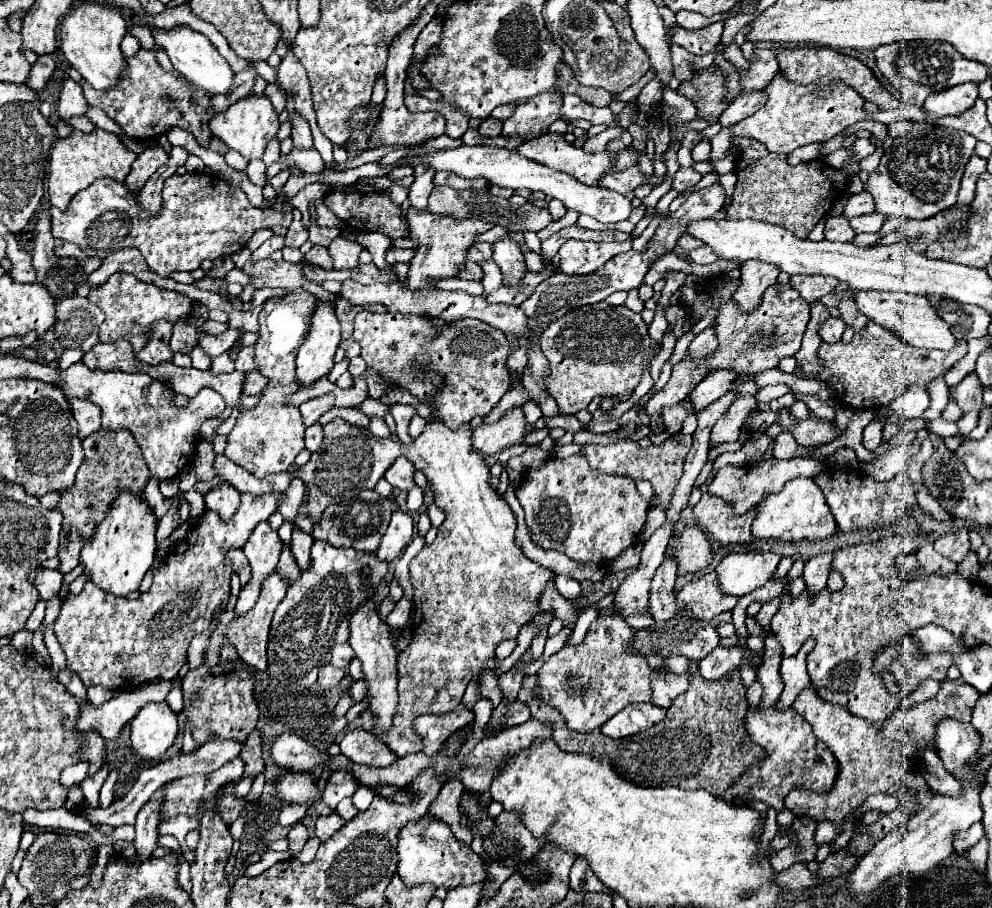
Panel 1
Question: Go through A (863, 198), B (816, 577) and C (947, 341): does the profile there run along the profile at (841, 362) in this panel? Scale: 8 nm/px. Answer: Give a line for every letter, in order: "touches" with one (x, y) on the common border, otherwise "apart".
A: apart
B: apart
C: touches (907, 340)

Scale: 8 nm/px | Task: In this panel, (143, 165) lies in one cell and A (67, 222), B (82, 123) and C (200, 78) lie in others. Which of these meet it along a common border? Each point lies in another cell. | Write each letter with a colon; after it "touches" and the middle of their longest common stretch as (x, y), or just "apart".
A: touches (127, 190)
B: apart
C: apart

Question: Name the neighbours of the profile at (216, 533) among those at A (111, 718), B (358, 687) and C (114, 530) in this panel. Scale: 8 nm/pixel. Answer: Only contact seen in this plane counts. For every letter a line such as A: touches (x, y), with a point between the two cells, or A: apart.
A: touches (147, 683)
B: apart
C: touches (106, 591)

